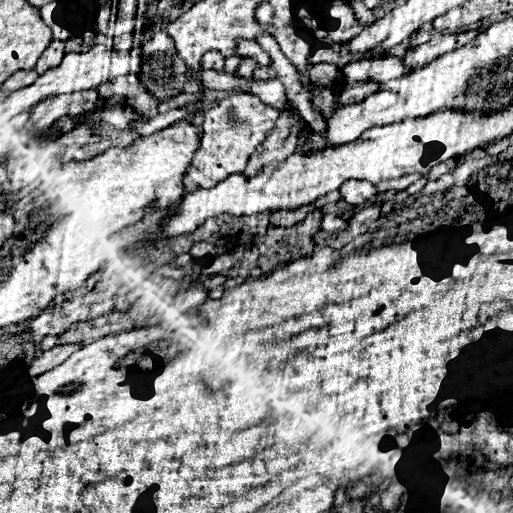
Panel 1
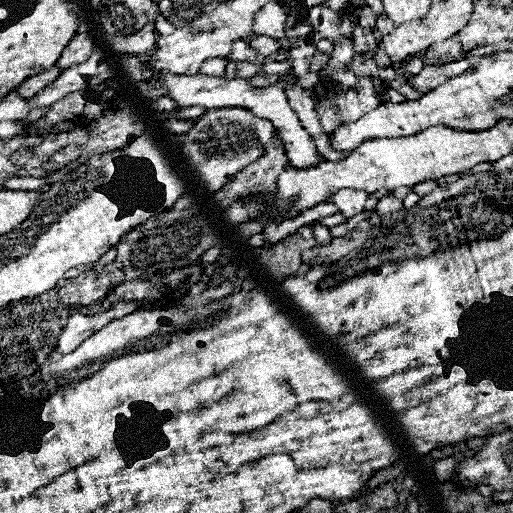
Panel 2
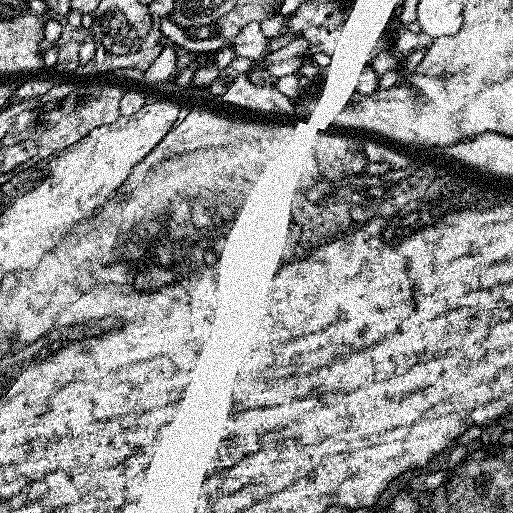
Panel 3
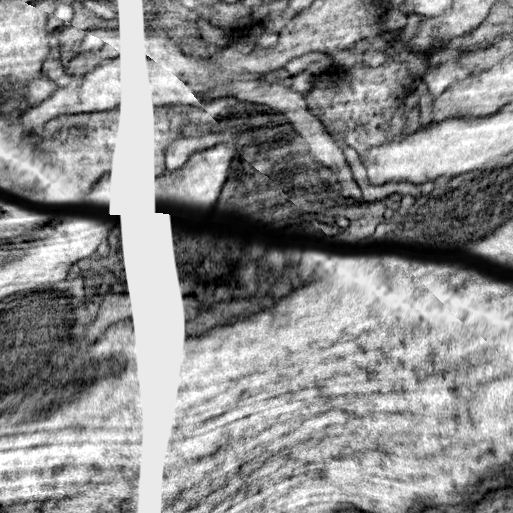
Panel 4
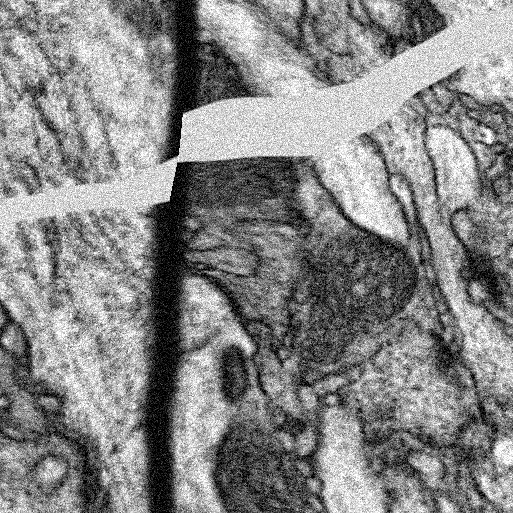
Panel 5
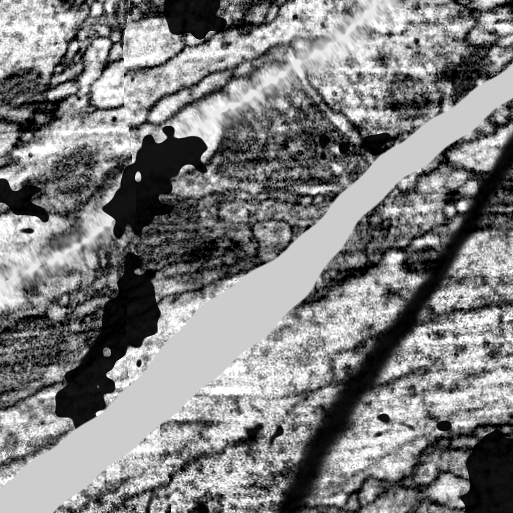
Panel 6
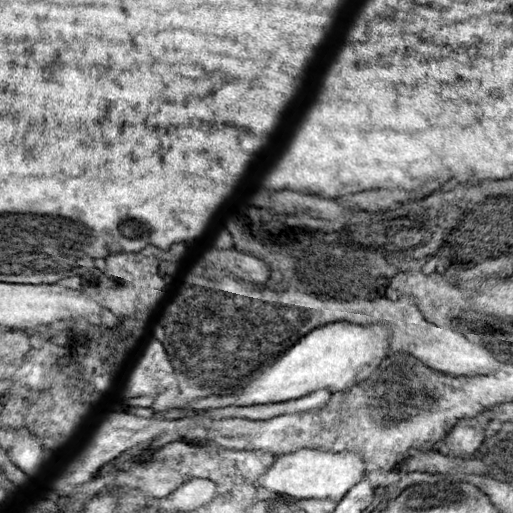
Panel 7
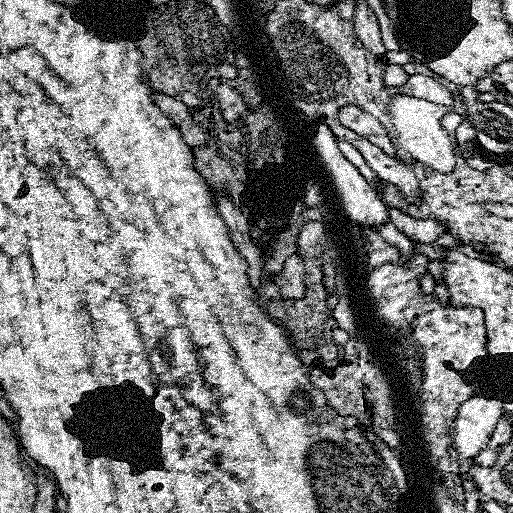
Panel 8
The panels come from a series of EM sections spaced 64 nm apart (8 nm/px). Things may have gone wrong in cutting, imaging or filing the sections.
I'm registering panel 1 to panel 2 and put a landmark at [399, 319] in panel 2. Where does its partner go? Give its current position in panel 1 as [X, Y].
[401, 293]

